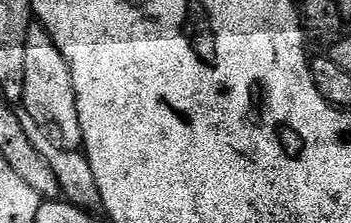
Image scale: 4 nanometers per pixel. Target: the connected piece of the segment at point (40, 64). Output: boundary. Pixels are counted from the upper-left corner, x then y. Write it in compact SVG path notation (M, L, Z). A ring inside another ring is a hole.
M32 30L28 37L27 49L22 106L27 106L33 122L51 130L60 139L56 139L60 144L71 149L78 148L83 141L83 130L77 111L71 64L67 63L62 52L59 51L58 44L46 30Z

